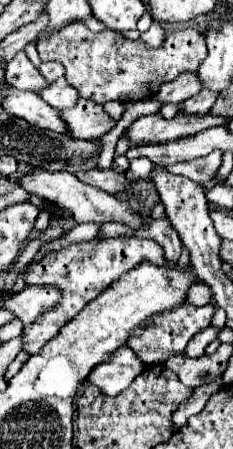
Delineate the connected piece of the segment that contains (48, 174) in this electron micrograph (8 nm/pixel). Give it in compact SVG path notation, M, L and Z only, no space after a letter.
M29 171L25 175L21 175L17 179L17 183L33 193L33 195L39 195L39 197L45 197L53 203L57 203L59 207L65 207L71 211L73 219L77 223L105 223L105 221L119 221L119 223L125 223L129 227L141 227L143 225L143 217L139 217L135 211L129 209L127 203L115 199L113 195L97 189L97 187L91 187L87 183L81 183L73 173L69 171Z

